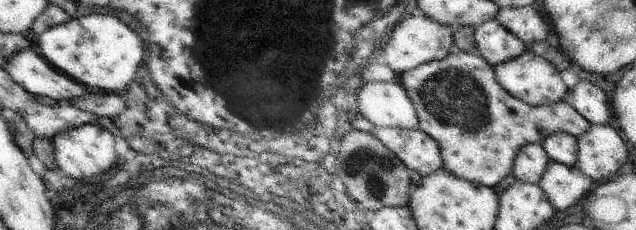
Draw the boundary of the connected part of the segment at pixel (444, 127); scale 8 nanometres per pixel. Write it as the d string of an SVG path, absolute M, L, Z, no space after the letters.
M452 50L442 59L428 61L403 72L399 75L398 82L404 87L408 99L416 110L417 128L430 135L437 141L437 145L440 145L444 160L443 168L456 177L486 187L492 188L494 185L498 185L504 177L511 173L517 153L524 145L541 144L556 132L569 133L572 137L579 138L586 135L591 126L586 118L569 104L569 100L532 107L516 99L498 83L492 65L484 58L468 52Z

